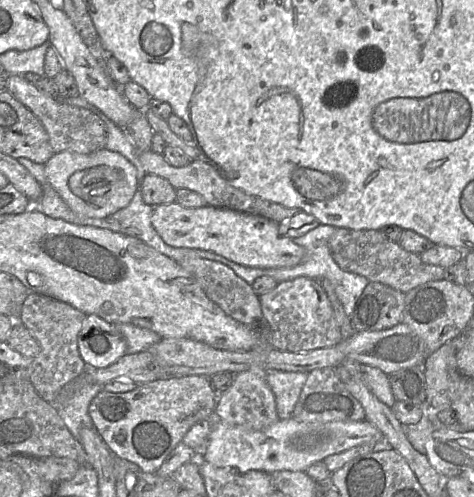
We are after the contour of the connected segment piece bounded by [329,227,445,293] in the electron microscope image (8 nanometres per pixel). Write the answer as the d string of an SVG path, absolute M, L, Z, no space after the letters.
M336 227L329 239L329 249L333 260L343 271L361 275L369 282L382 283L403 293L424 283L444 279L445 276L445 268L422 262L418 254L389 240L380 230Z

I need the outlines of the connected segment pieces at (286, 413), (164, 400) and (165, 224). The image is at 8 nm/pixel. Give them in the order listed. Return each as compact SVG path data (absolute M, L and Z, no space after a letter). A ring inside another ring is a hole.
M268 370L266 372L266 382L275 396L279 419L292 418L308 374L279 370Z
M210 377L160 378L138 384L134 390L125 393L102 389L90 403L89 416L94 428L117 457L135 463L146 473L156 474L187 431L215 412L218 397Z
M178 202L154 207L151 223L162 240L172 247L214 252L237 264L255 268L290 268L298 265L305 249L278 233L278 223L265 217L205 205L186 208Z

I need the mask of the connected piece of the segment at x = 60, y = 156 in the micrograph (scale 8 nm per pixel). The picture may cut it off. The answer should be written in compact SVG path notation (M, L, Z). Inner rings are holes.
M105 148L90 154L54 153L44 164L49 185L69 208L88 218L105 218L125 208L137 189L137 170L122 154Z

